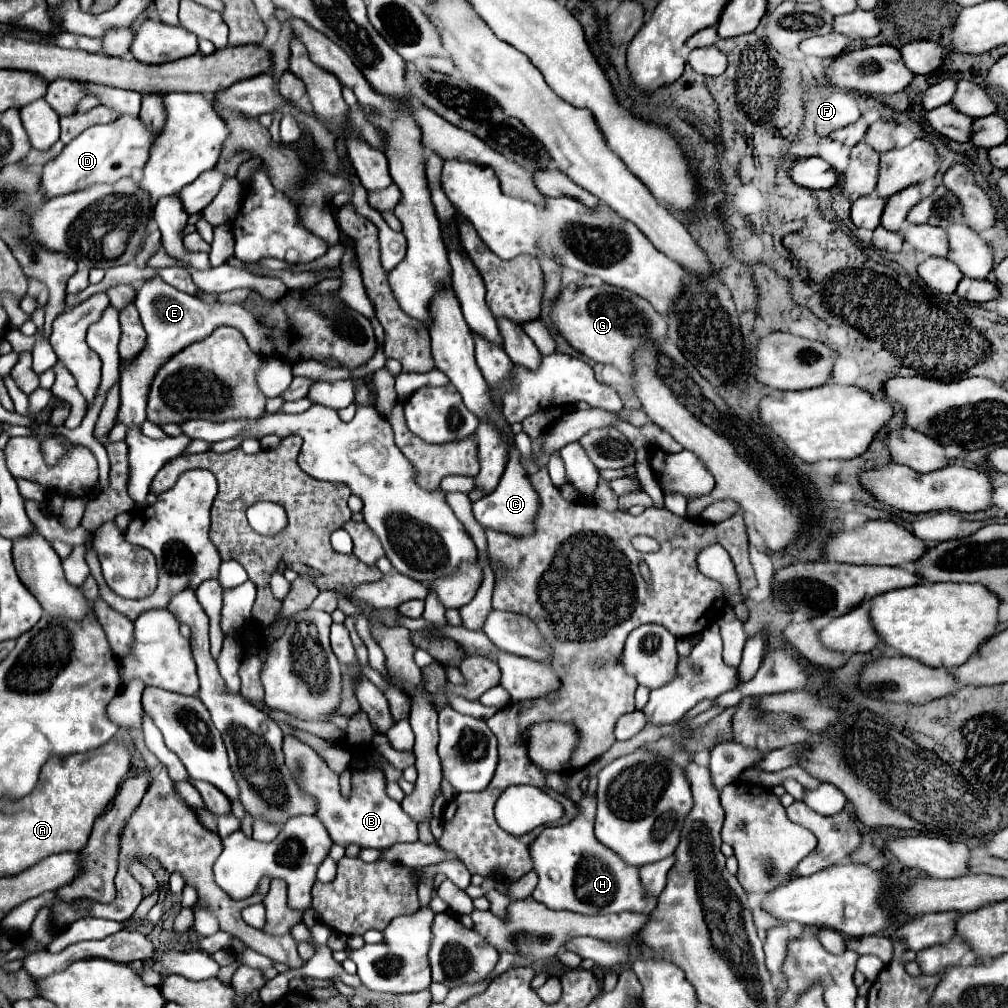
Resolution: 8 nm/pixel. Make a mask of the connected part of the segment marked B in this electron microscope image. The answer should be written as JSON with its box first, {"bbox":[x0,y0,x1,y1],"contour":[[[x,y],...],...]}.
{"bbox":[284,737,418,849],"contour":[[[296,737],[284,739],[284,755],[286,765],[296,779],[296,783],[310,795],[318,799],[318,813],[316,817],[322,819],[324,827],[328,829],[334,843],[342,843],[344,847],[356,843],[360,847],[372,849],[388,849],[396,843],[412,843],[418,841],[418,825],[406,817],[400,803],[390,799],[384,791],[384,773],[380,769],[362,769],[352,775],[352,797],[344,799],[340,795],[338,775],[330,771],[330,767],[320,759],[320,755],[308,747],[306,743],[298,741]]]}

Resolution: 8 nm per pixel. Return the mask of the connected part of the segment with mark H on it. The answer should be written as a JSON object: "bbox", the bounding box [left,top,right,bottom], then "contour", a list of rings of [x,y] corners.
{"bbox":[530,795,656,915],"contour":[[[584,795],[578,807],[580,813],[574,821],[554,829],[542,829],[542,833],[530,845],[534,871],[538,875],[538,885],[532,897],[550,909],[566,909],[582,915],[622,911],[650,915],[650,911],[656,907],[656,899],[648,897],[642,889],[638,869],[626,865],[616,853],[598,843],[594,837],[596,799]]]}

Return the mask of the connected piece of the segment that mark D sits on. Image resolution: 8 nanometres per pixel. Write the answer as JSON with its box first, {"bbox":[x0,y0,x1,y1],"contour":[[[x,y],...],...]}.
{"bbox":[40,117,156,199],"contour":[[[118,117],[106,125],[94,125],[82,135],[72,139],[58,157],[48,161],[42,169],[40,189],[44,199],[74,193],[96,183],[114,183],[122,177],[130,177],[136,169],[142,169],[148,161],[150,147],[154,145],[156,135],[142,125],[138,117]]]}

